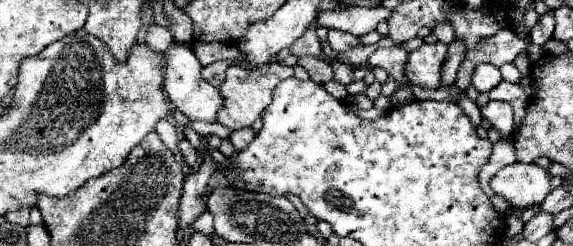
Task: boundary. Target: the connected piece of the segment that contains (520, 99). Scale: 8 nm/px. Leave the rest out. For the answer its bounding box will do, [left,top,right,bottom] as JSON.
[489,81,527,131]

